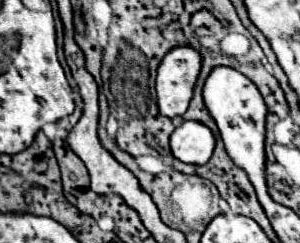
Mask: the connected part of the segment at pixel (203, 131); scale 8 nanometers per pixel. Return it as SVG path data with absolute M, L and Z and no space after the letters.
M183 121L171 135L171 153L175 159L191 165L203 165L211 159L215 137L209 127L197 121Z

